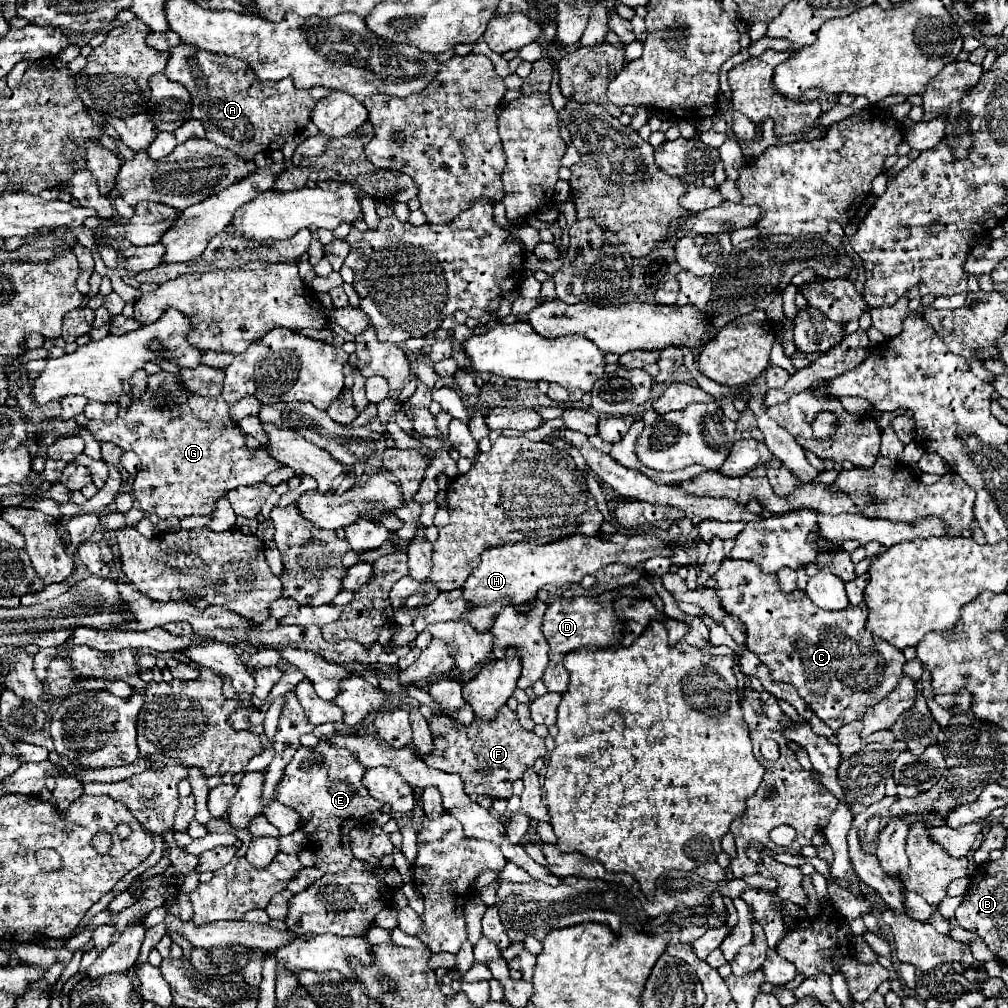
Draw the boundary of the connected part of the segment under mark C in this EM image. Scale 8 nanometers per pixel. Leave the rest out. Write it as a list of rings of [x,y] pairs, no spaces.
[[[723,560],[719,570],[705,582],[705,586],[717,592],[719,602],[727,614],[737,616],[745,624],[747,648],[769,668],[773,680],[795,686],[799,696],[811,706],[811,710],[833,730],[839,730],[847,722],[861,720],[865,712],[881,702],[903,678],[905,656],[891,644],[873,642],[873,636],[865,628],[865,620],[869,614],[865,602],[841,612],[821,610],[809,600],[809,596],[799,590],[783,594],[779,590],[775,574],[765,574],[757,564],[745,560]]]

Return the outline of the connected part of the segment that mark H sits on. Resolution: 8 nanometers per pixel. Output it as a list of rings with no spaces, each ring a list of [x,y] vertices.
[[[565,536],[561,540],[549,542],[549,544],[505,544],[501,548],[489,548],[481,554],[481,564],[471,572],[471,576],[465,582],[463,594],[469,602],[469,614],[463,618],[467,622],[473,622],[477,630],[485,632],[489,630],[493,618],[497,612],[511,602],[523,604],[535,598],[537,590],[545,584],[553,586],[563,586],[563,584],[575,584],[581,582],[583,576],[595,574],[597,570],[619,562],[629,568],[635,568],[649,560],[651,556],[671,556],[669,552],[669,542],[657,538],[657,536],[637,536],[631,538],[623,548],[599,540],[599,536]]]

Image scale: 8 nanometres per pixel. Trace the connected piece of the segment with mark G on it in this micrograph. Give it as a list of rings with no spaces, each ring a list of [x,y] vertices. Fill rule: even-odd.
[[[159,372],[149,376],[149,386],[145,394],[131,402],[129,412],[123,418],[117,418],[113,422],[99,422],[89,420],[87,424],[77,424],[75,420],[45,420],[31,426],[31,434],[35,436],[39,446],[49,446],[51,440],[61,436],[75,436],[75,430],[89,430],[97,442],[113,442],[119,448],[133,450],[141,458],[141,470],[137,472],[133,480],[133,496],[139,502],[143,512],[153,512],[159,518],[183,518],[183,516],[207,516],[215,508],[215,502],[227,494],[227,490],[247,486],[253,482],[261,482],[269,472],[273,472],[283,464],[267,456],[263,448],[257,452],[251,452],[245,446],[245,438],[237,426],[237,422],[229,414],[229,404],[221,398],[203,398],[197,394],[191,394],[183,388],[179,376],[173,376],[169,372]]]

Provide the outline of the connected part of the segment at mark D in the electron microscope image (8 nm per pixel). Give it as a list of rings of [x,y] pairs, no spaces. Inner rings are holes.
[[[607,590],[597,598],[573,598],[573,600],[555,600],[553,604],[549,604],[545,616],[543,616],[543,636],[549,642],[549,666],[543,674],[543,682],[547,686],[549,692],[557,692],[563,694],[567,690],[569,684],[569,674],[563,668],[563,656],[571,650],[595,644],[595,646],[615,646],[621,642],[621,632],[623,632],[623,624],[621,620],[615,616],[613,612],[613,598],[615,598],[617,590]]]

